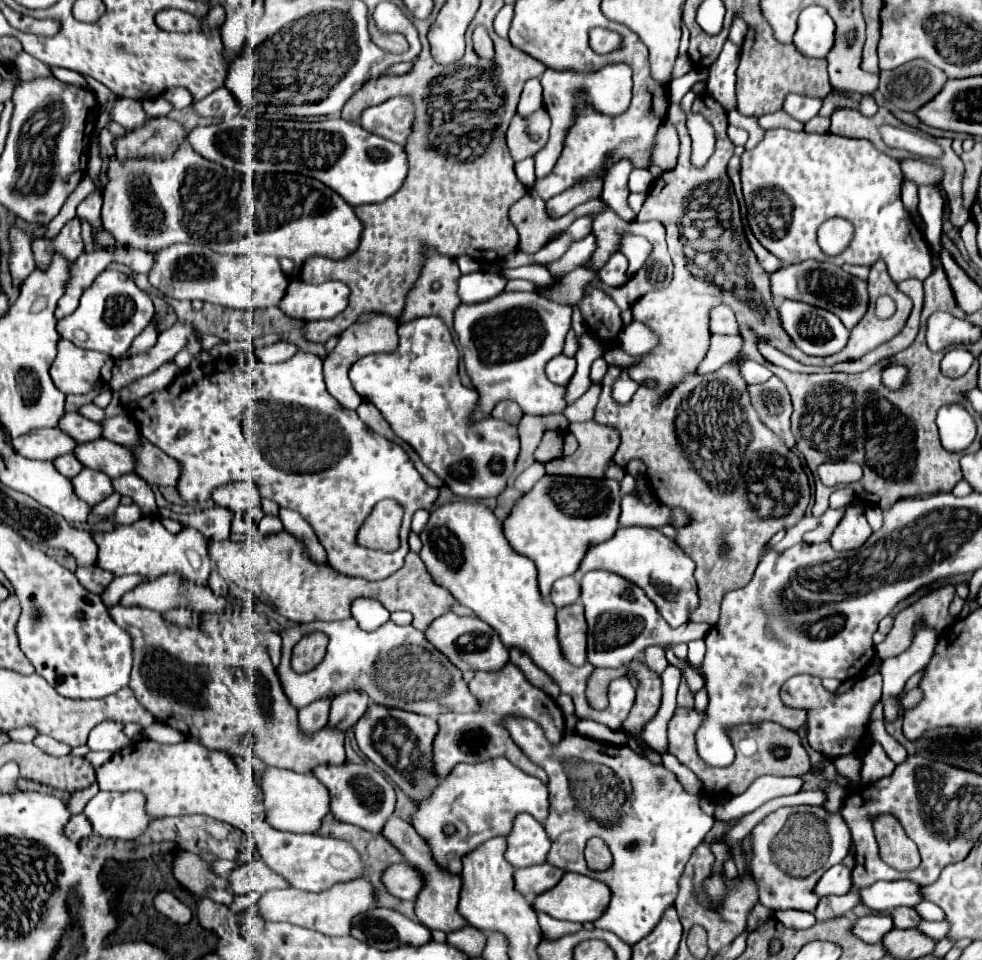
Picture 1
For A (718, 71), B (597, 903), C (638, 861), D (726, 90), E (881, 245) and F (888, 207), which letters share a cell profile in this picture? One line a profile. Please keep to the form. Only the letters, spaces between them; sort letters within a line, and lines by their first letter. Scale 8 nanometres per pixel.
A D
B
C
E F

